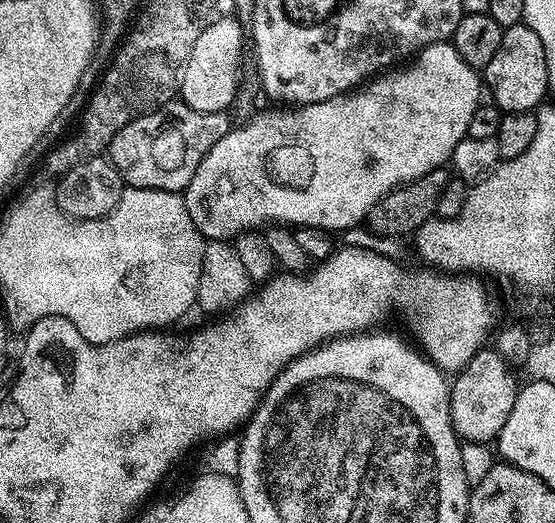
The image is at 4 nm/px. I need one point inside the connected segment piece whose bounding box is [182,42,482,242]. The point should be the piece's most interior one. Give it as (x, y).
(326, 165)

